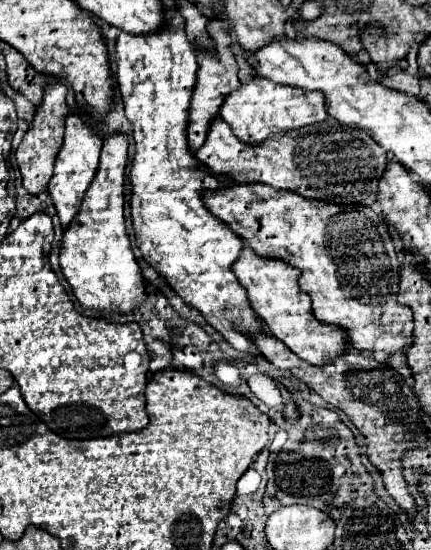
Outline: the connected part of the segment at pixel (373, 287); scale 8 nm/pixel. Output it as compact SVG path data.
M229 183L227 187L219 187L215 191L203 191L203 203L205 207L221 221L225 221L233 231L237 231L237 235L241 239L247 241L247 245L261 257L267 257L267 259L283 259L285 263L301 269L301 275L299 275L299 287L301 291L305 291L311 301L313 301L313 315L323 321L323 323L329 323L329 325L339 325L339 327L345 327L349 331L349 341L355 349L369 349L369 351L385 351L385 353L395 353L407 345L413 343L413 313L409 307L397 303L397 291L399 291L399 251L397 251L397 243L393 241L393 237L389 235L385 223L381 221L379 213L371 207L365 207L365 205L335 205L335 203L321 203L319 199L301 199L301 195L293 195L293 191L277 191L265 183Z

